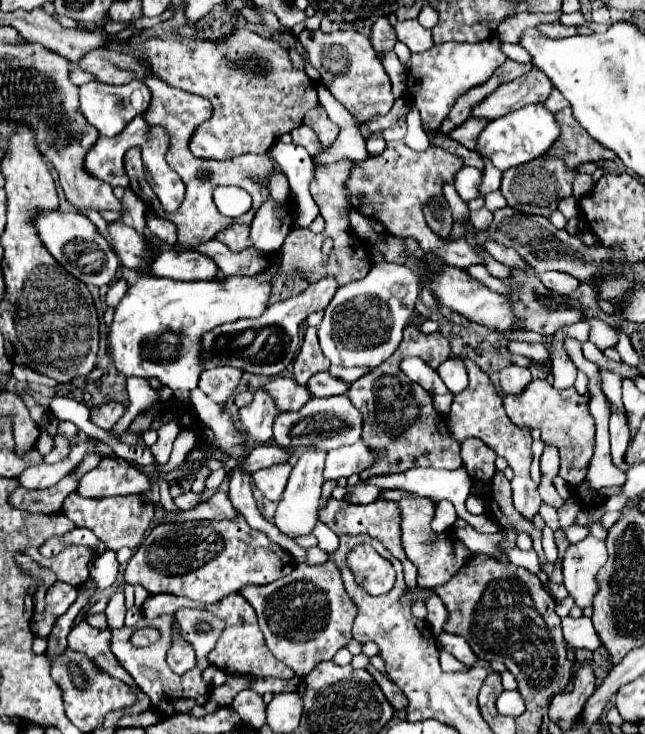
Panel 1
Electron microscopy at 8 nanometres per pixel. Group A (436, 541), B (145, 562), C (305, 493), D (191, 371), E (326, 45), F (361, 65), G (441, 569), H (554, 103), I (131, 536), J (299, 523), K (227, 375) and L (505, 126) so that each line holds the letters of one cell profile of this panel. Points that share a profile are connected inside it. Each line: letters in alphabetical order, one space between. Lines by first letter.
A G
B
C J
D
E F
H
I
K
L

